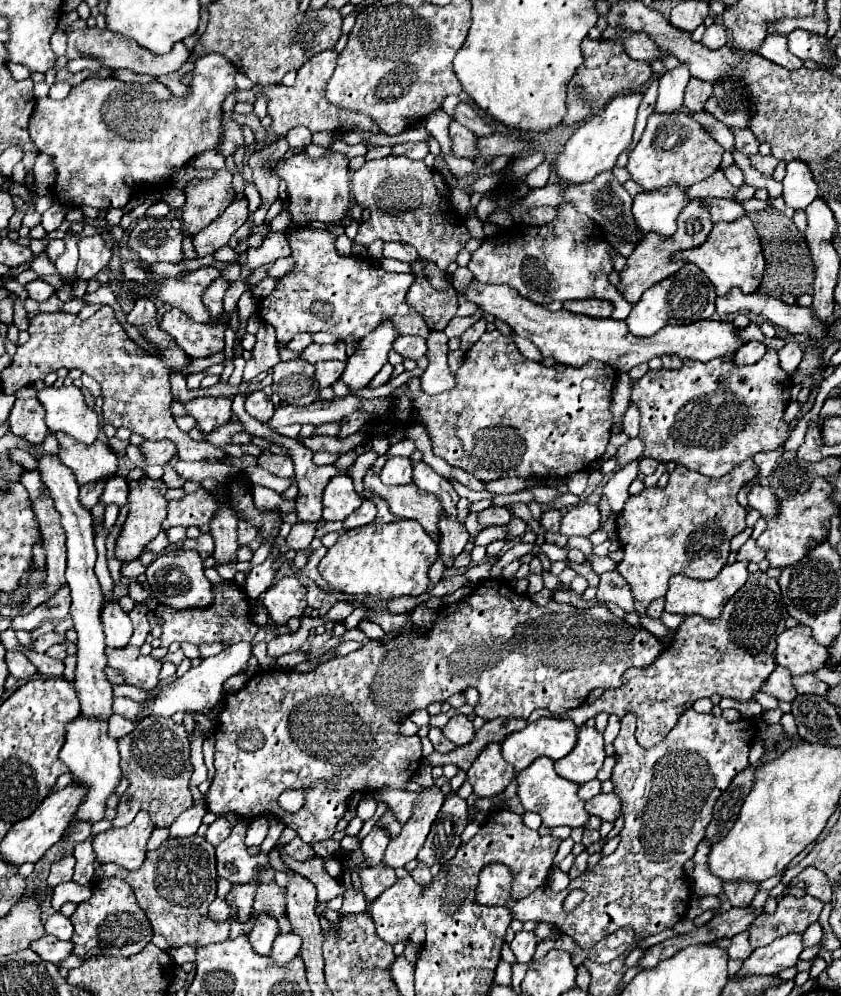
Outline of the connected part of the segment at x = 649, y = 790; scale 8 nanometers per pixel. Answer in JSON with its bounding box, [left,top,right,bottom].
[509,708,755,950]

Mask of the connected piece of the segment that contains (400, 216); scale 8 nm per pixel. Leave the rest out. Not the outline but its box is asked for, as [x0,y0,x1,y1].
[353,156,471,270]

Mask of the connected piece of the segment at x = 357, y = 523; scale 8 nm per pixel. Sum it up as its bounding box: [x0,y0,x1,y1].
[343,500,377,530]

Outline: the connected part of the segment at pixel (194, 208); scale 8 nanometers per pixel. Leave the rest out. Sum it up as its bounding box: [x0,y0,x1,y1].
[183,170,233,232]

